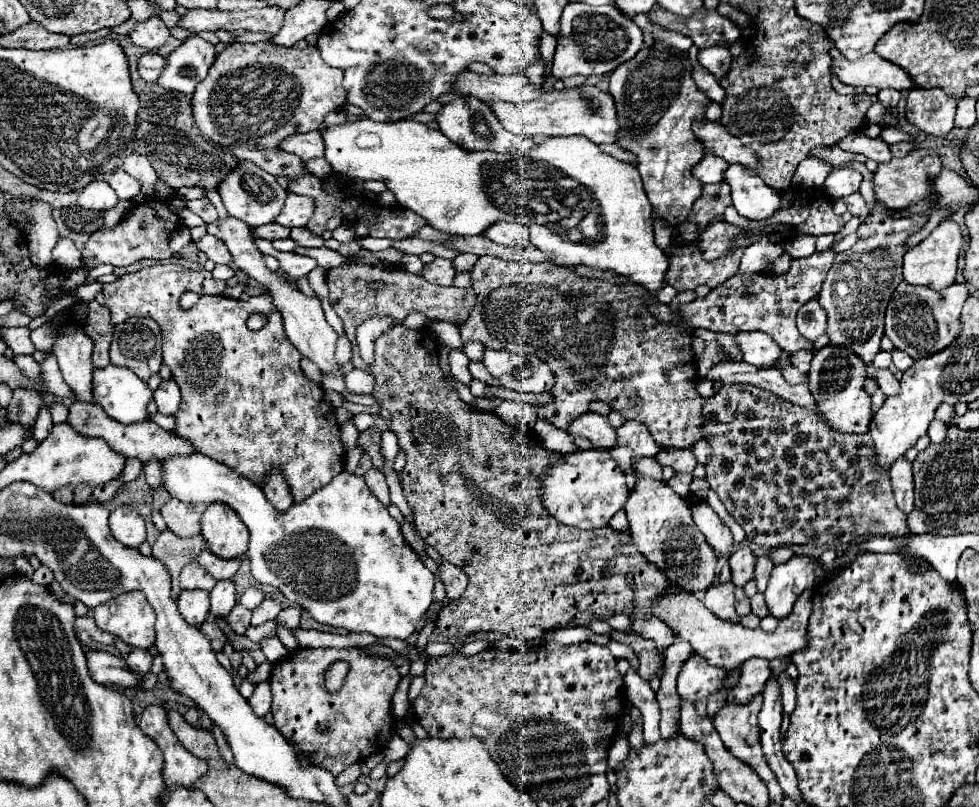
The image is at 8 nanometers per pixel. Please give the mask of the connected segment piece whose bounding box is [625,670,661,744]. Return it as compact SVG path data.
M633 670L625 676L625 688L627 688L627 700L641 710L643 716L643 736L647 744L653 744L661 738L659 734L659 704L655 700L655 692L651 690L649 682L643 680Z

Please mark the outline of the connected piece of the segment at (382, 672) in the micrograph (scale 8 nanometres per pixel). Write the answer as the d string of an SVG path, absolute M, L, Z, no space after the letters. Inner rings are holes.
M297 648L271 670L271 714L275 728L297 746L313 766L325 768L337 776L351 764L363 762L375 752L383 752L395 734L395 718L391 714L391 698L397 690L401 674L397 666L383 656L367 654L361 648ZM337 660L349 664L343 686L337 692L325 688L325 672Z

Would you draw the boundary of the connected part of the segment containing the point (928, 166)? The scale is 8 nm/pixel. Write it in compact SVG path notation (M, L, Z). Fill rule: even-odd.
M913 150L903 158L891 158L887 164L879 164L873 174L873 190L879 202L883 202L887 208L905 208L911 202L919 202L931 196L931 176L939 174L941 170L941 158L933 150Z

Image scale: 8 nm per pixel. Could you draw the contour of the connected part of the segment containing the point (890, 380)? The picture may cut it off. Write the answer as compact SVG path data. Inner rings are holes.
M871 364L865 370L867 378L873 378L877 382L877 386L887 394L893 396L895 392L899 392L899 380L891 374L891 370L881 370L881 368L871 368Z

